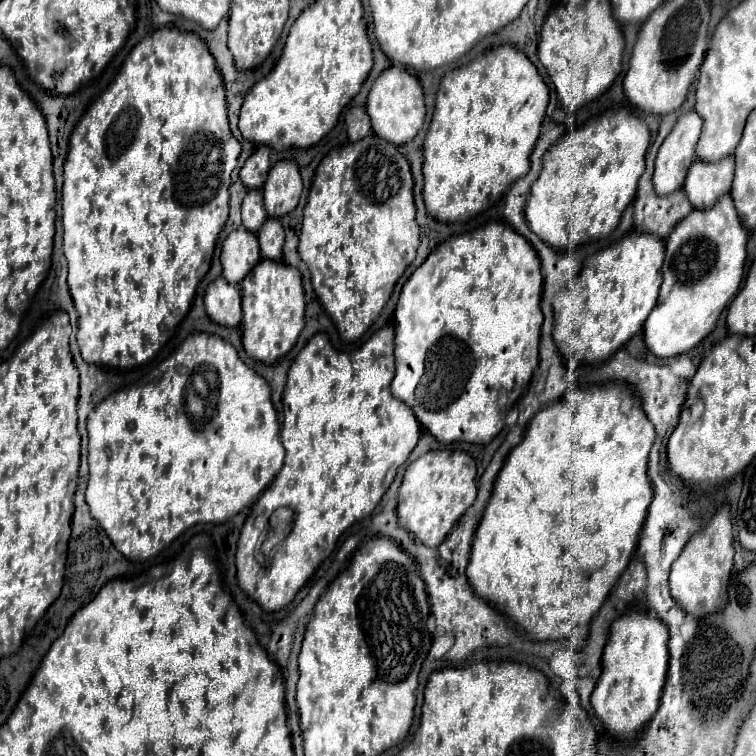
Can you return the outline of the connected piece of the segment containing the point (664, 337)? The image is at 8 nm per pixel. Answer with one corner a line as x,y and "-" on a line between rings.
730,194
706,210
692,210
666,238
664,282
656,306
644,324
644,340
654,356
670,358
692,350
706,338
730,298
738,292
746,262
748,232
740,226

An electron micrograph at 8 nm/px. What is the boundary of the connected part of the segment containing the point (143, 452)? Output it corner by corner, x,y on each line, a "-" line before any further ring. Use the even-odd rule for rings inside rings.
206,332
192,334
170,358
140,382
120,388
96,404
88,414
86,426
90,464
86,502
90,514
102,524
112,544
128,560
146,560
158,554
194,524
222,524
230,520
262,494
284,464
284,446
280,442
280,424
270,398
270,384
238,358
238,352
230,342
-
198,366
210,366
220,382
216,414
202,422
188,416
184,398
192,370

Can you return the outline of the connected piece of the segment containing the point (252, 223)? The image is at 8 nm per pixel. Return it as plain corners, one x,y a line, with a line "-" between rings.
248,190
246,198
242,200
242,226
250,232
258,232
266,220
262,190

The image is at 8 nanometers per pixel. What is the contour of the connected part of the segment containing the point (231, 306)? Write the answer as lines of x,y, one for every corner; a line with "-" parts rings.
222,276
216,278
204,294
204,306
208,316
224,326
238,326
242,320
240,308
240,288
228,284

